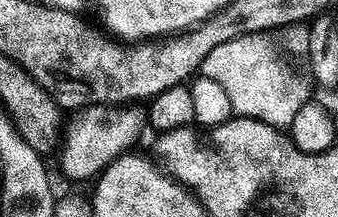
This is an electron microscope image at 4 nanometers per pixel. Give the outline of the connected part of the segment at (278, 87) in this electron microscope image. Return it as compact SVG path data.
M244 33L220 47L212 47L204 59L201 76L220 83L221 90L228 95L233 112L240 117L251 117L268 123L272 127L289 130L296 111L308 100L311 100L312 85L305 76L301 77L286 62L284 54L267 33Z

